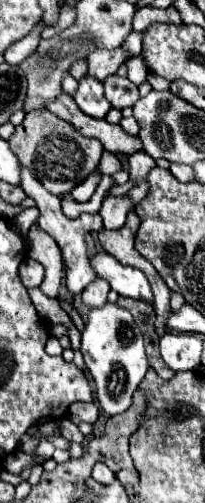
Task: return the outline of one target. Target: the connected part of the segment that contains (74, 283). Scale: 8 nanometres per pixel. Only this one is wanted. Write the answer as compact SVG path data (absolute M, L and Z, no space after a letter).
M20 165L20 173L22 173L22 189L28 197L32 197L36 201L36 207L40 209L40 219L38 225L54 237L54 241L58 243L60 251L62 251L62 259L66 265L66 287L70 289L70 293L82 293L82 289L92 283L96 279L94 275L94 267L90 265L90 255L88 255L88 247L86 247L86 235L90 232L99 232L102 229L102 217L98 213L90 215L90 213L82 213L76 219L70 219L62 213L60 207L60 199L54 197L52 193L48 193L44 189L44 185L34 177L34 173L30 173L30 169L26 169L24 165Z

